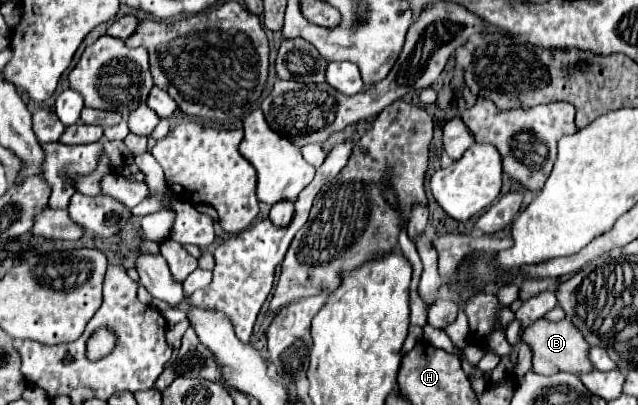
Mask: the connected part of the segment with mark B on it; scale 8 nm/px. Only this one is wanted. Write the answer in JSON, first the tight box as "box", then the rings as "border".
{"box":[522,318,594,376],"border":[[[540,318],[524,330],[522,340],[532,346],[532,352],[534,352],[532,362],[534,362],[534,372],[536,374],[552,376],[552,374],[558,374],[558,372],[572,372],[572,374],[580,376],[580,374],[586,374],[586,372],[594,370],[594,366],[588,358],[590,344],[584,340],[580,330],[576,330],[576,326],[572,326],[572,322],[568,322],[568,320],[550,322],[546,318]]]}

